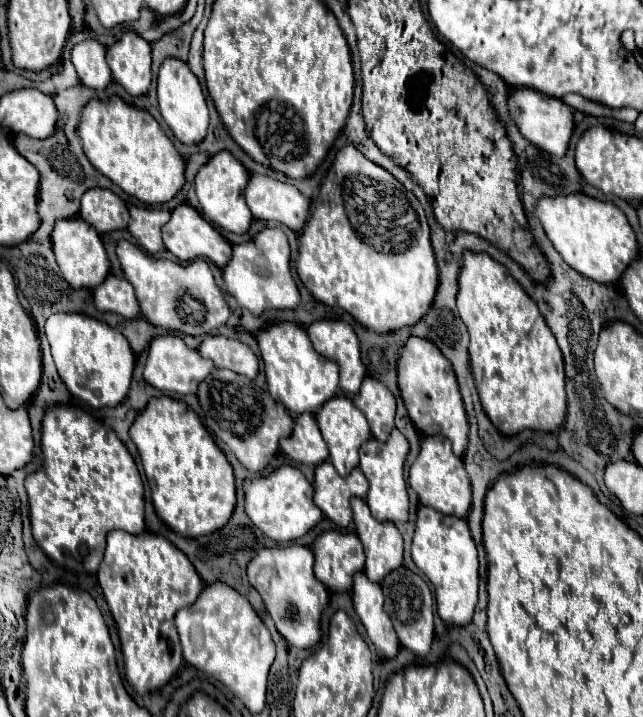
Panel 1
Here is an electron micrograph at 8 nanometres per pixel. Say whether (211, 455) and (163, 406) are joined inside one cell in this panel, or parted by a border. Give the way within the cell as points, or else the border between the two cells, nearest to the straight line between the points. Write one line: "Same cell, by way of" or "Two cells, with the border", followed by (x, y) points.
Same cell, by way of (199, 444), (196, 429), (173, 427)

